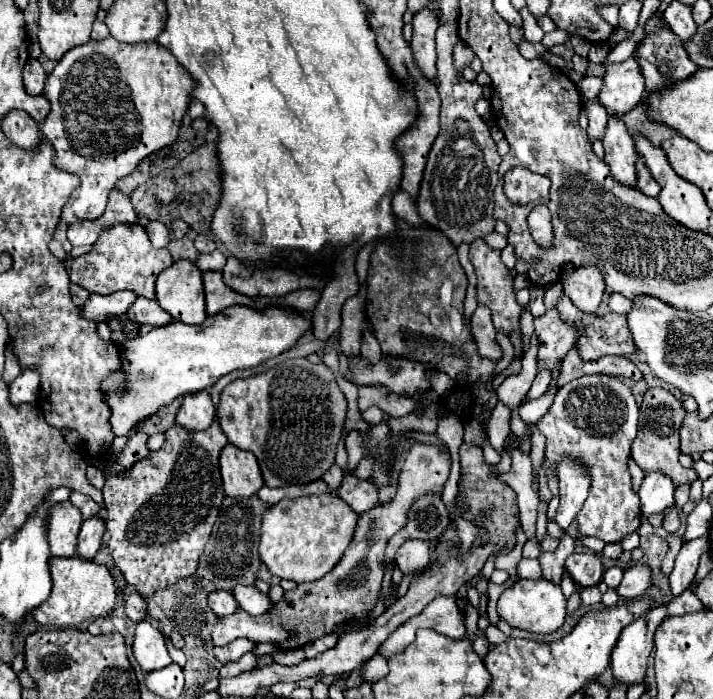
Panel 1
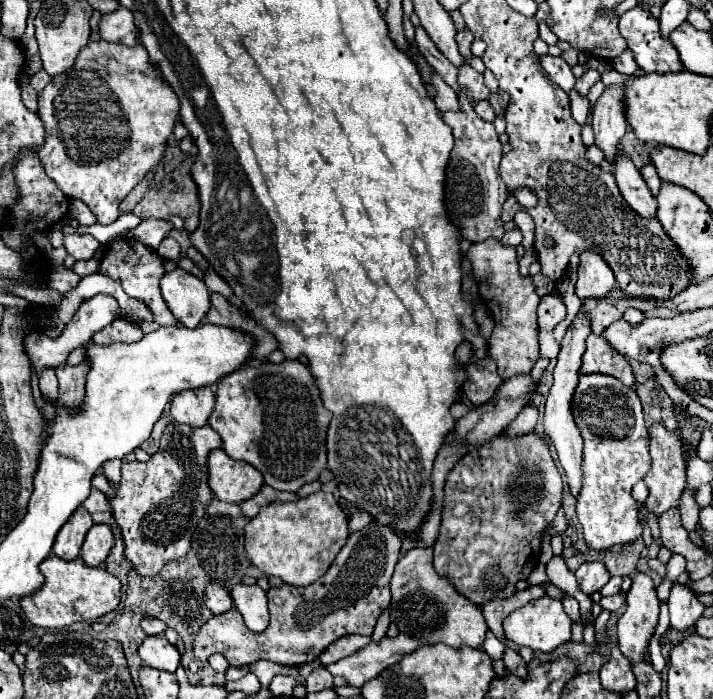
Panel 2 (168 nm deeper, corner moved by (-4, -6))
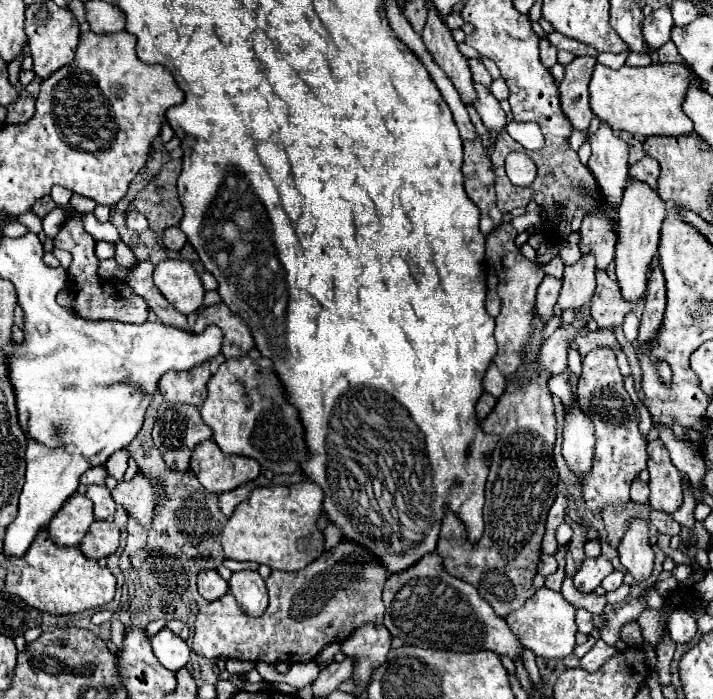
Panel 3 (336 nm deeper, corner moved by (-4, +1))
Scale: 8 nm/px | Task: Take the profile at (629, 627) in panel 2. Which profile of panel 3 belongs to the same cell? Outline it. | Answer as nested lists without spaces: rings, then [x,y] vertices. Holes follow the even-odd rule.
[[[634,520],[620,542],[620,562],[636,582],[646,582],[654,570],[654,552],[650,548],[650,528],[644,520]]]

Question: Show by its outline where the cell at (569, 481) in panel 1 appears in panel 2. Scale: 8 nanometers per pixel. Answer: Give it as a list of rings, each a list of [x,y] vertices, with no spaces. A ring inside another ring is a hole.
[[[578,311],[578,315],[574,317],[574,321],[570,323],[562,345],[560,345],[560,353],[558,353],[558,363],[554,367],[554,385],[550,389],[550,395],[546,399],[546,415],[544,415],[544,429],[546,435],[550,435],[550,443],[556,447],[558,451],[558,461],[560,467],[566,471],[570,489],[574,495],[578,495],[580,487],[582,487],[582,435],[574,423],[572,417],[572,395],[574,389],[578,385],[578,377],[580,377],[580,363],[582,363],[582,355],[586,351],[586,337],[592,333],[590,323],[588,323],[588,315],[584,315],[584,311]]]

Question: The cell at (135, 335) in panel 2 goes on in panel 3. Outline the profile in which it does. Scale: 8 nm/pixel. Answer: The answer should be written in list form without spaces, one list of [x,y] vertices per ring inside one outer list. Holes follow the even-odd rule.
[[[68,218],[58,236],[54,238],[54,248],[62,248],[72,254],[72,266],[68,268],[68,274],[78,288],[74,292],[74,310],[84,320],[92,320],[92,322],[116,320],[126,324],[144,324],[148,318],[148,304],[144,302],[144,298],[136,296],[122,281],[108,281],[96,276],[96,268],[100,262],[94,254],[94,246],[96,246],[96,240],[84,230],[78,218]]]

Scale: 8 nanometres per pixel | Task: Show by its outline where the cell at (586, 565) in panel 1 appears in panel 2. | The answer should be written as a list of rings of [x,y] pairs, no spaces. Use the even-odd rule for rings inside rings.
[[[596,561],[596,563],[582,563],[576,571],[576,579],[578,579],[578,585],[580,589],[586,593],[586,595],[592,595],[596,591],[600,591],[608,579],[610,579],[610,573],[606,571],[604,563]]]

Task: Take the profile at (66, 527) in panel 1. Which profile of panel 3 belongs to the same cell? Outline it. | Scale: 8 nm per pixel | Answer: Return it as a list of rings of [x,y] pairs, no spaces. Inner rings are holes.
[[[84,494],[72,496],[68,504],[60,510],[60,516],[52,520],[48,526],[50,538],[56,546],[78,546],[84,534],[88,532],[90,524],[94,522],[94,510],[92,500],[88,500]]]

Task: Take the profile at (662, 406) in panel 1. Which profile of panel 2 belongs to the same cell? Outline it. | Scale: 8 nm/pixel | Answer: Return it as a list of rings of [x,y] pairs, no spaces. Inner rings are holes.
[[[652,425],[652,429],[650,429],[650,455],[652,455],[652,469],[644,477],[644,481],[650,489],[650,495],[646,499],[646,507],[652,509],[656,513],[656,517],[660,517],[664,511],[678,507],[680,491],[684,491],[686,465],[684,465],[684,459],[682,459],[680,437],[676,433],[666,431],[664,425]]]

